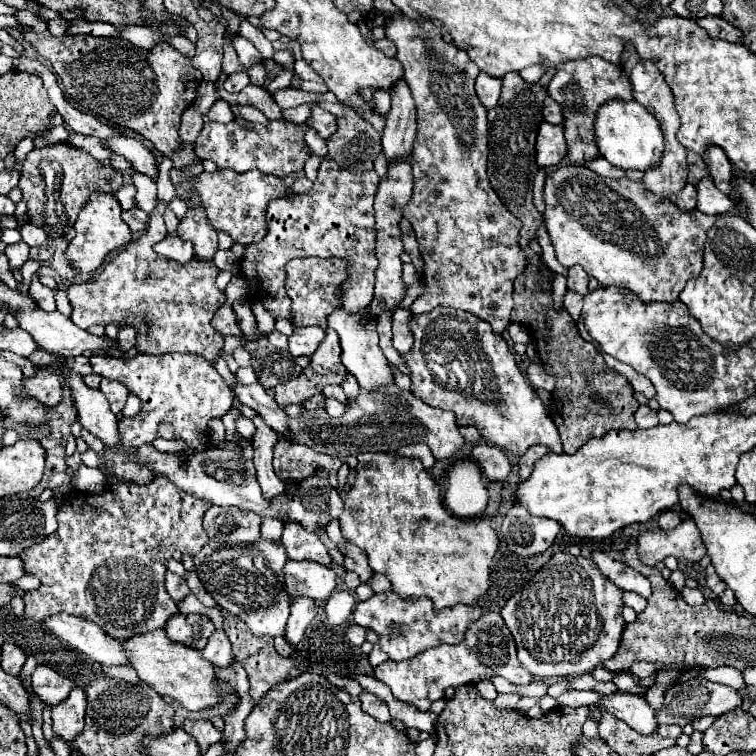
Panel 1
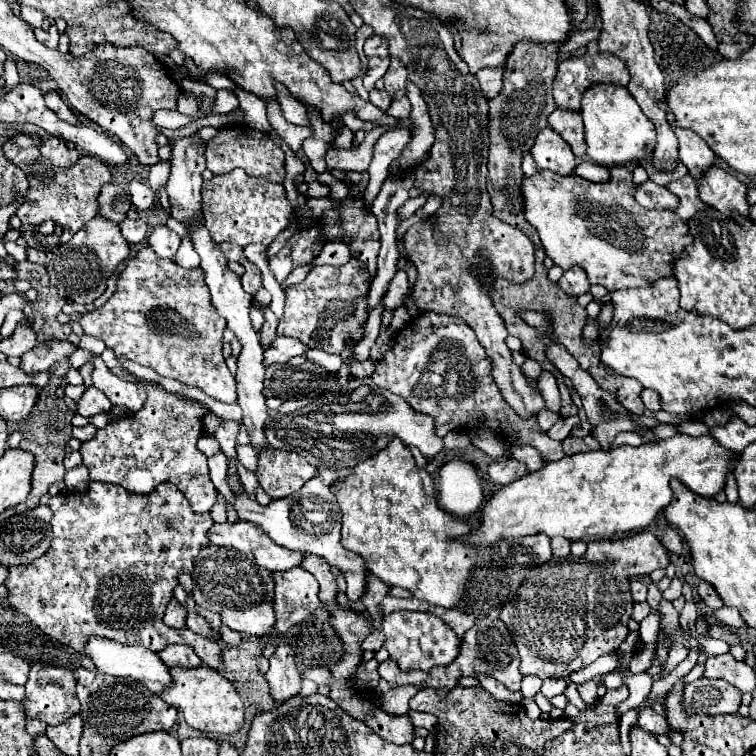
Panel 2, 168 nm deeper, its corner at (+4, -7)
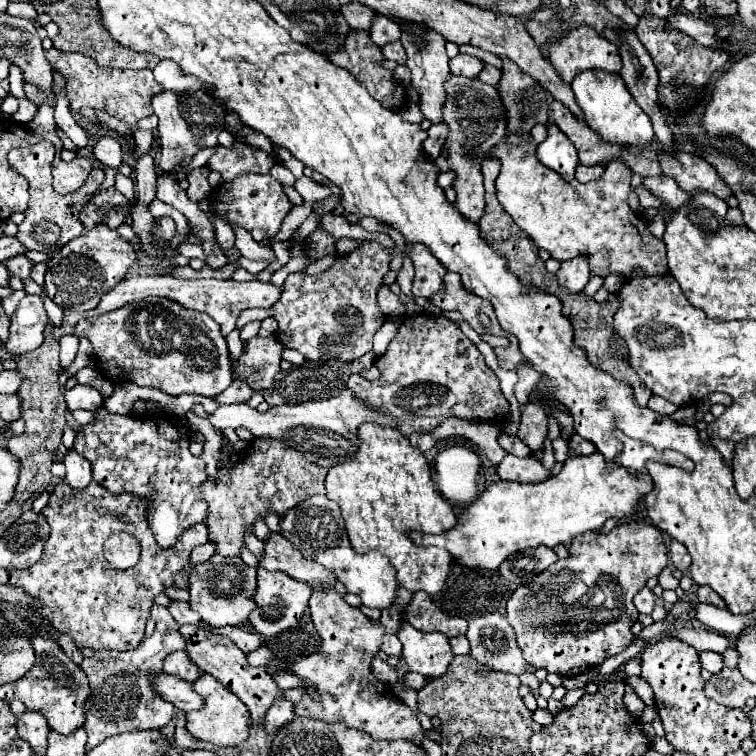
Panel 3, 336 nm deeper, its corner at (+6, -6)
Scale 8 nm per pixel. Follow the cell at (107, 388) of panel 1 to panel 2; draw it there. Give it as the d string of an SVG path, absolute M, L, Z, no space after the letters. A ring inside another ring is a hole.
M89 386L83 394L83 398L77 402L77 414L81 416L95 416L99 412L109 412L111 410L111 400L97 388Z

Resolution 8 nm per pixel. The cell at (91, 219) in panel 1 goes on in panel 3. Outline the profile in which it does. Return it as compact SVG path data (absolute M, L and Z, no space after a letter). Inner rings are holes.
M95 227L91 231L83 231L83 235L61 247L47 263L45 293L53 303L63 309L79 313L91 311L99 305L99 299L127 275L129 267L135 261L137 253L133 245L121 239L117 231L111 231L109 227Z

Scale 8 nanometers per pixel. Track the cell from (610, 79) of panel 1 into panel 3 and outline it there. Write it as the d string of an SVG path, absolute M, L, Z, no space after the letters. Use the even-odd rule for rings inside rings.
M579 25L577 29L569 31L559 41L555 41L549 47L549 61L555 65L555 69L559 71L559 75L563 77L565 83L571 83L575 79L575 75L585 69L603 69L609 73L621 71L619 49L611 41L607 41L603 35L599 35L595 29L591 29L589 25Z

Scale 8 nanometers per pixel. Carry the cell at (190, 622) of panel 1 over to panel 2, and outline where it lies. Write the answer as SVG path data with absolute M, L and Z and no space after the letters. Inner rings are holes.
M171 644L159 652L159 658L167 666L185 666L185 668L195 668L201 666L201 658L193 652L193 648L185 644Z

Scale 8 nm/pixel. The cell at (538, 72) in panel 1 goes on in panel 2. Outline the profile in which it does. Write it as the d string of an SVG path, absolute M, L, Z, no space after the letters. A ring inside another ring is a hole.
M598 15L595 26L586 31L576 32L570 39L562 43L559 47L559 54L572 52L573 50L586 46L589 42L598 40L602 30L602 20Z

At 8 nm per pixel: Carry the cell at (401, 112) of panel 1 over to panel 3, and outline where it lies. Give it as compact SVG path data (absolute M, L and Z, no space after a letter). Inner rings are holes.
M401 41L387 43L387 45L383 47L383 55L385 55L385 59L393 59L393 61L397 61L397 63L405 63L405 61L407 61Z

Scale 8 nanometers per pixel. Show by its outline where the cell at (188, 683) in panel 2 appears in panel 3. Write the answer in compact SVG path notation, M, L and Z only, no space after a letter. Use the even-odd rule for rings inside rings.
M203 673L195 683L195 691L203 695L207 707L203 711L191 711L187 713L187 731L201 741L209 741L219 747L237 747L249 737L249 711L243 701L239 701L231 691L227 691L213 675Z

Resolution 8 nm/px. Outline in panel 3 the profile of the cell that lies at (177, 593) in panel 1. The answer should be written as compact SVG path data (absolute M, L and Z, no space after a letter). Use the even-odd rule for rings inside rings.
M153 605L151 615L147 619L145 637L133 651L95 651L93 657L85 657L81 669L85 671L91 687L91 695L87 699L87 721L85 731L89 735L87 749L99 745L107 737L121 735L127 731L141 729L163 729L173 717L173 705L167 703L153 687L151 677L161 671L163 659L183 649L183 637L179 635L179 625L171 619L171 613L163 605Z

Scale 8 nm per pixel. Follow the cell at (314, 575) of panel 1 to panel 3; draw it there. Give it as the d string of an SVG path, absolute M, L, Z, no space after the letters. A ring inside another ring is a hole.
M243 551L241 559L249 567L255 567L257 569L257 589L255 589L255 593L251 597L257 603L257 609L251 611L251 615L249 615L249 627L253 631L261 633L263 637L273 637L273 635L277 635L277 633L293 627L301 619L303 611L307 609L307 601L311 597L311 589L307 587L307 583L299 583L299 581L291 579L285 573L271 573L267 569L263 569L257 563L255 555L249 553L249 551Z

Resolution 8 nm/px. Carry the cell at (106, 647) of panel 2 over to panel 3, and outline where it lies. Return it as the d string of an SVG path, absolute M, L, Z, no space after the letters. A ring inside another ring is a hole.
M159 673L153 677L153 683L155 683L155 689L163 693L163 697L167 697L169 703L173 703L183 713L203 709L205 705L203 697L193 691L193 685L183 683L183 679L171 679L171 675Z

